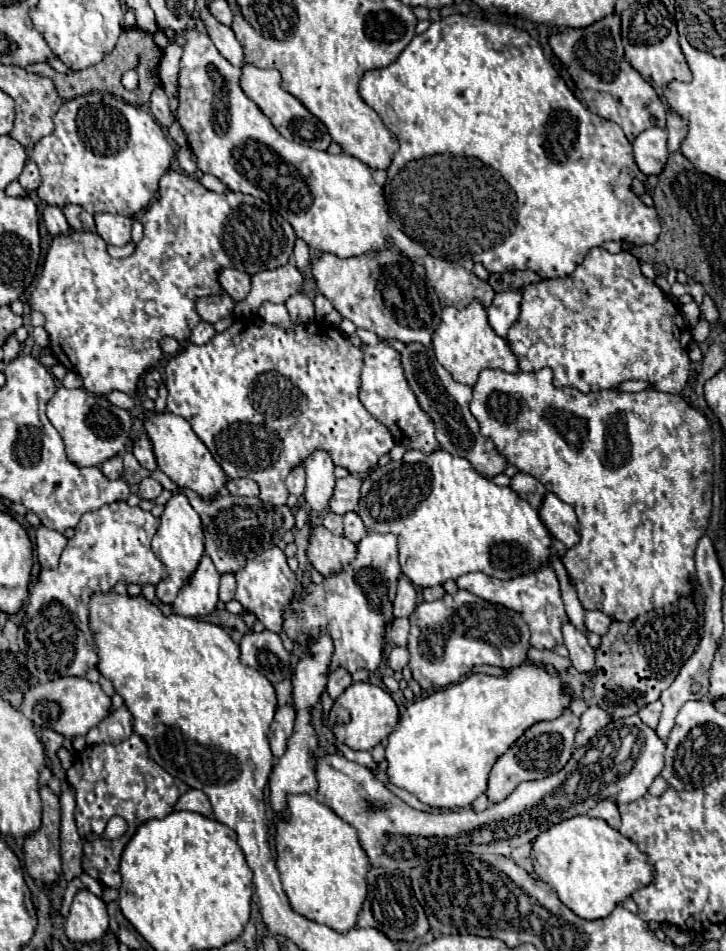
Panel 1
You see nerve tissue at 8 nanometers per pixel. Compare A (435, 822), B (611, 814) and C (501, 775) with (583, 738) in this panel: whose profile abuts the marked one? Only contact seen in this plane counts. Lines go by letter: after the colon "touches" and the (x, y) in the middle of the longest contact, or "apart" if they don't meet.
A: touches (593, 736)
B: apart
C: touches (575, 732)

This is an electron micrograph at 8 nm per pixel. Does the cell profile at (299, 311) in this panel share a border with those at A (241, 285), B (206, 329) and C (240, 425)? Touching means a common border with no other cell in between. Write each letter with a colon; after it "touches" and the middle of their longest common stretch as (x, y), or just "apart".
A: apart
B: apart
C: touches (304, 323)

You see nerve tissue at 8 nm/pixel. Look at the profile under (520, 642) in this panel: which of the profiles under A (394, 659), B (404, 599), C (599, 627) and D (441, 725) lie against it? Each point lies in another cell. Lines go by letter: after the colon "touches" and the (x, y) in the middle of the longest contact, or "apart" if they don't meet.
A: touches (409, 655)
B: touches (414, 609)
C: apart
D: touches (450, 685)

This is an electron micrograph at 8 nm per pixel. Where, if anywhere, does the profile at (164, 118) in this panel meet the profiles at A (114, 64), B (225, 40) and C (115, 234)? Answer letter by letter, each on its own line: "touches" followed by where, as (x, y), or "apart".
A: touches (151, 94)
B: apart
C: apart

